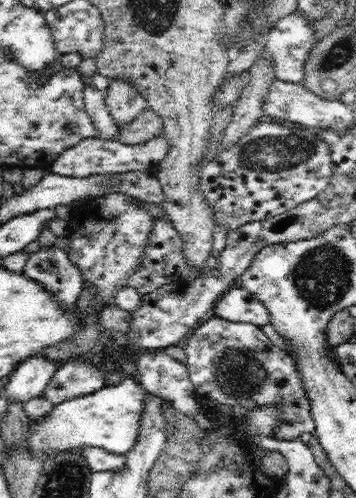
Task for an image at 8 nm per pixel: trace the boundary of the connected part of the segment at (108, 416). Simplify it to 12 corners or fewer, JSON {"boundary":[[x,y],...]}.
{"boundary":[[124,377],[30,422],[28,451],[126,455],[147,390]]}

